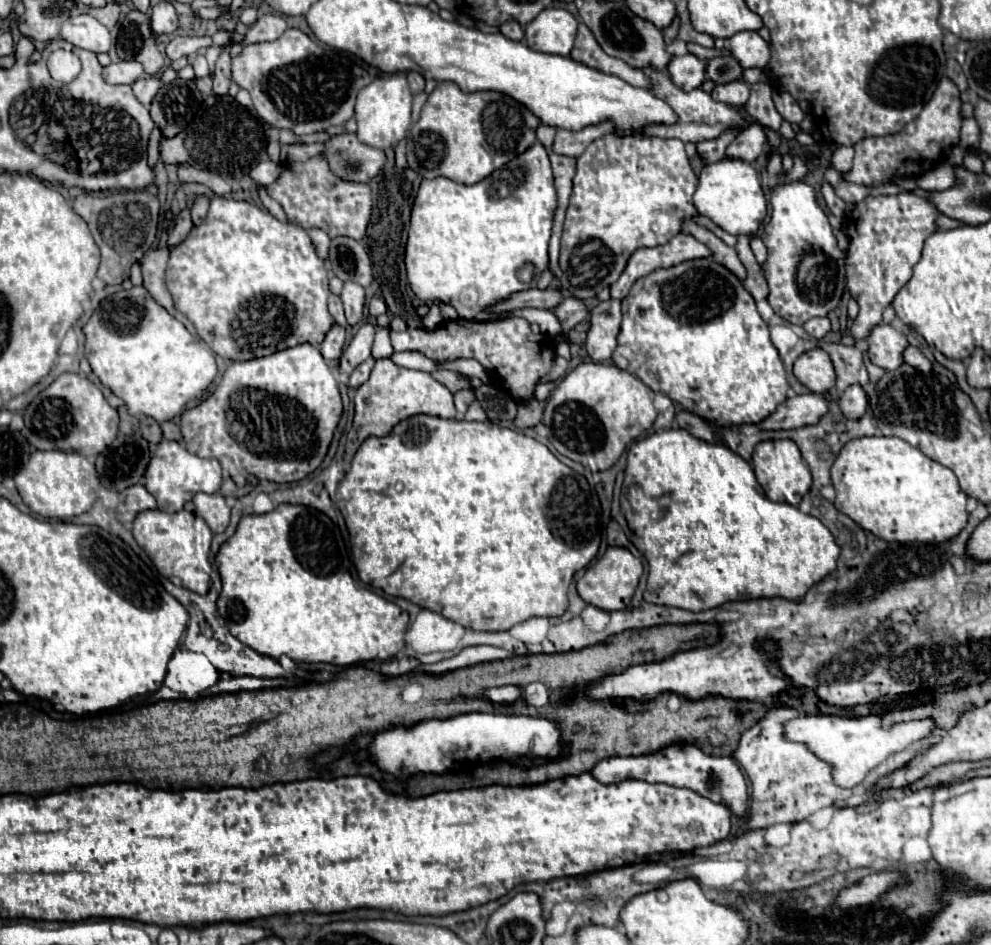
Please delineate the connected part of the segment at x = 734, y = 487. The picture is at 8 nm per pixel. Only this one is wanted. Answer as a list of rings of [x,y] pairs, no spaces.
[[[684,429],[658,431],[658,433],[648,435],[646,439],[636,441],[630,447],[628,465],[626,465],[626,473],[624,473],[624,487],[622,487],[622,495],[620,495],[620,505],[622,505],[622,513],[628,521],[628,527],[632,531],[634,547],[648,561],[648,587],[644,591],[644,599],[650,603],[656,603],[656,605],[668,605],[668,607],[678,607],[678,609],[686,609],[686,611],[704,611],[704,609],[714,609],[726,601],[740,601],[740,597],[742,599],[782,597],[788,601],[802,601],[806,591],[812,585],[820,583],[826,575],[836,571],[836,565],[838,565],[836,561],[840,555],[840,547],[836,545],[832,533],[816,517],[802,513],[794,505],[774,503],[774,501],[766,499],[762,487],[758,485],[758,481],[754,477],[754,471],[750,469],[750,465],[740,455],[730,451],[726,445],[714,445],[714,443],[700,441]]]

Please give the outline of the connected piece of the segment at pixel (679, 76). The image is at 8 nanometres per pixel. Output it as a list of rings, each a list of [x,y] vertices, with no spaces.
[[[688,53],[684,57],[672,57],[666,71],[670,73],[672,83],[684,91],[698,89],[706,79],[704,63],[692,53]]]

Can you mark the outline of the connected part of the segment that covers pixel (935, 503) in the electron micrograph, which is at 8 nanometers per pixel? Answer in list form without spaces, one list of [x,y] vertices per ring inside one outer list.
[[[860,437],[848,441],[836,457],[830,473],[832,485],[836,489],[834,507],[856,521],[864,531],[870,531],[884,541],[942,543],[956,537],[968,521],[968,497],[960,489],[956,475],[948,467],[928,459],[920,449],[898,437]]]

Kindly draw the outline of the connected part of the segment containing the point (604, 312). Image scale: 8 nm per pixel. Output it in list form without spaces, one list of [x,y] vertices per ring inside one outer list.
[[[608,299],[598,303],[590,311],[590,331],[586,337],[588,357],[596,363],[604,363],[616,349],[616,335],[620,331],[620,301]]]

